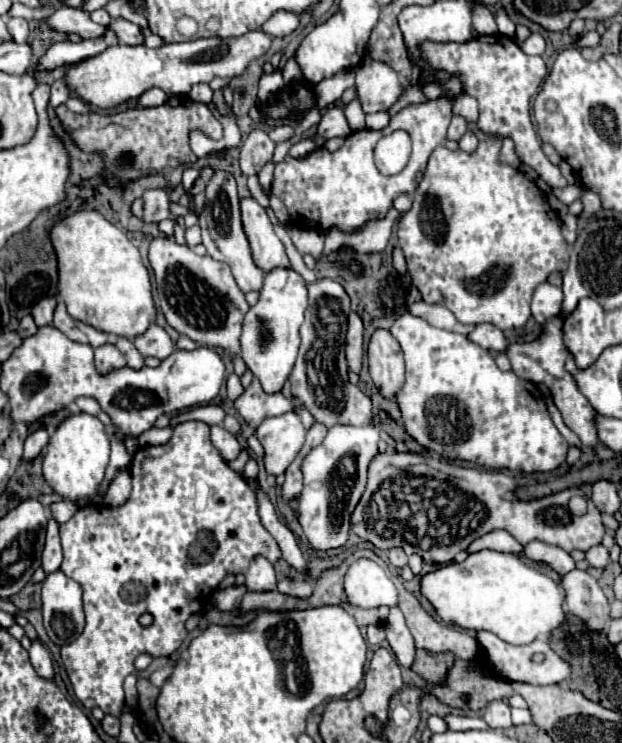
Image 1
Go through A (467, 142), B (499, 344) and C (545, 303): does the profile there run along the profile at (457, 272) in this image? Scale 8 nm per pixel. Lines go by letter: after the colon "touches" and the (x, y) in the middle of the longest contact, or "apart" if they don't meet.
A: touches (472, 152)
B: touches (493, 324)
C: touches (532, 296)

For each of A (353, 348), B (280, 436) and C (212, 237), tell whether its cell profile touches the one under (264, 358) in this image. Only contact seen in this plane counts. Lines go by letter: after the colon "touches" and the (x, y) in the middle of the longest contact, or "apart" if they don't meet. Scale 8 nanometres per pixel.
A: apart
B: apart
C: touches (263, 282)

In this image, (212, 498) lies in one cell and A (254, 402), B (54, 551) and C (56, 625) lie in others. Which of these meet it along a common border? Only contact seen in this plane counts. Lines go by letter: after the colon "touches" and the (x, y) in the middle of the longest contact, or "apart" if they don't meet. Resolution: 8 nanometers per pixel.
A: apart
B: touches (61, 545)
C: touches (82, 603)

